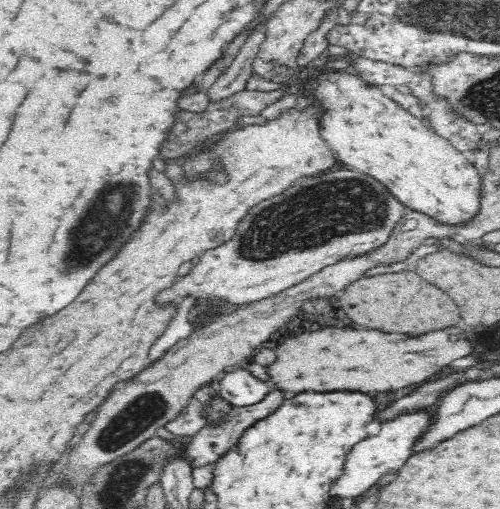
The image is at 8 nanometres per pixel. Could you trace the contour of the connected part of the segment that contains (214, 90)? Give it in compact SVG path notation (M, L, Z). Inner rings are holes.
M261 29L254 30L247 37L230 67L206 90L211 103L222 101L232 94L245 89L246 80L253 73L253 61L263 37L264 33Z

